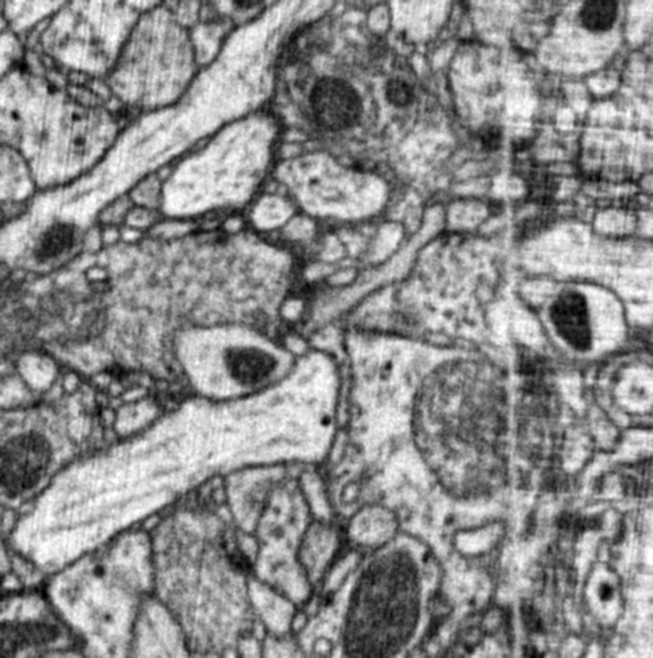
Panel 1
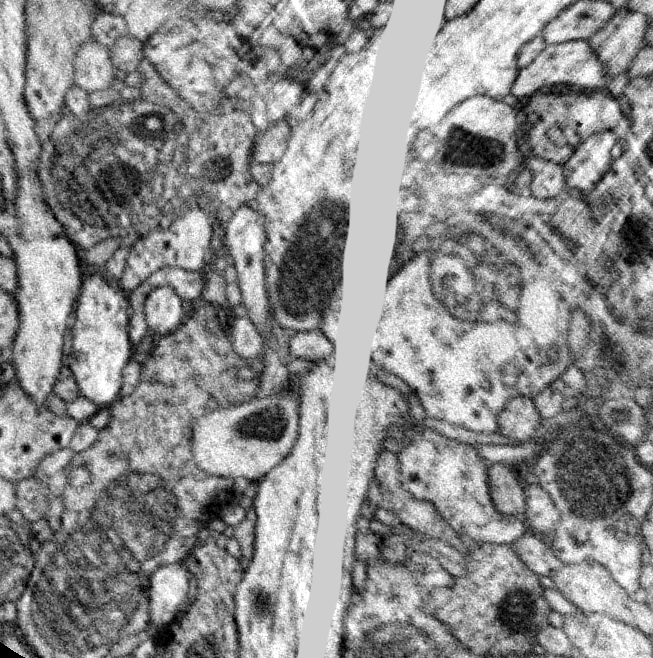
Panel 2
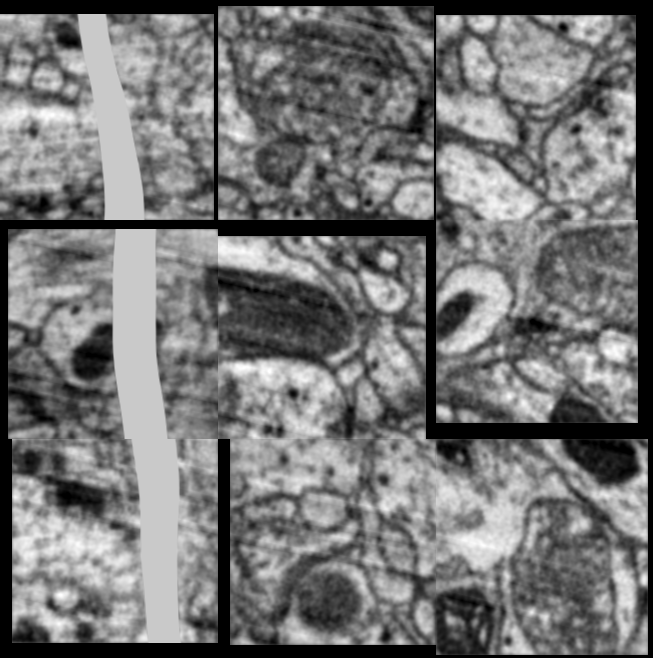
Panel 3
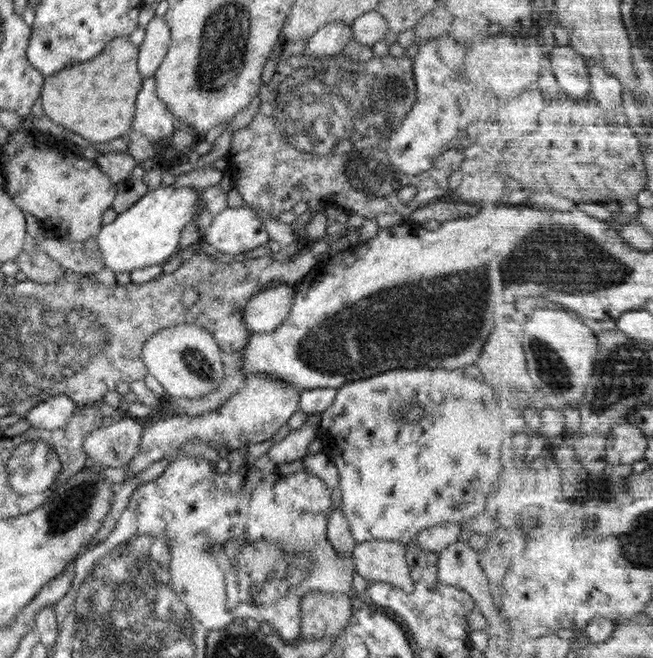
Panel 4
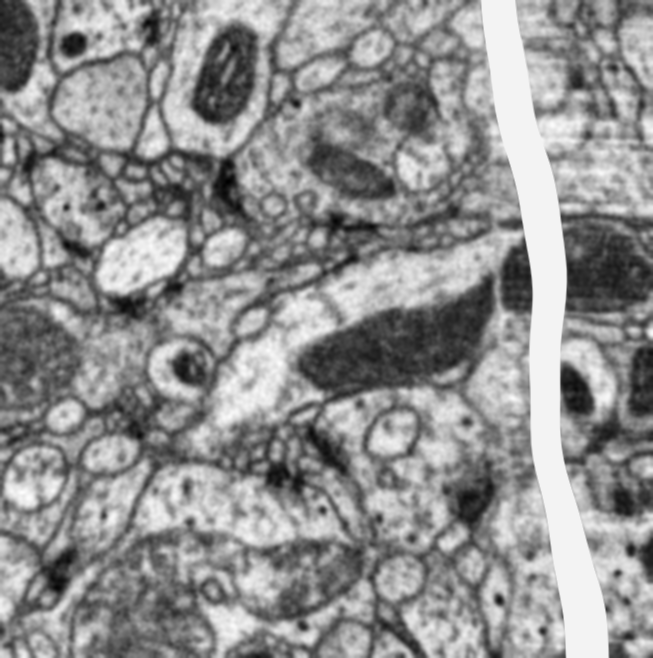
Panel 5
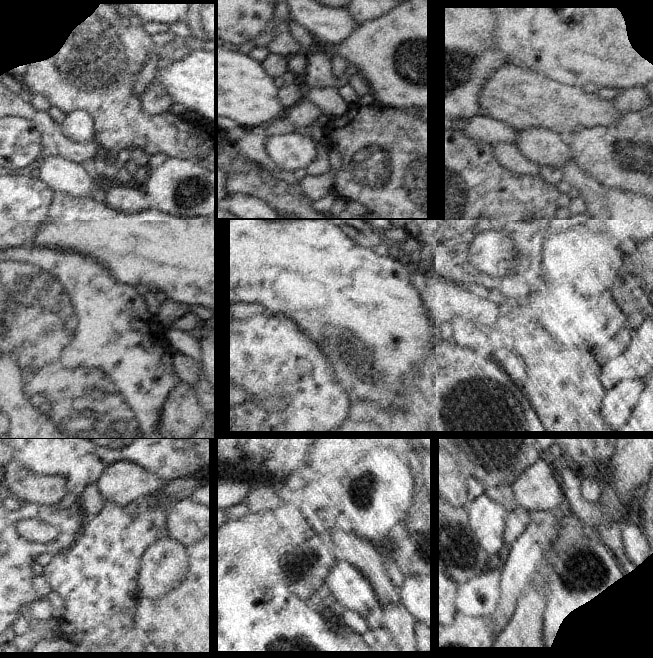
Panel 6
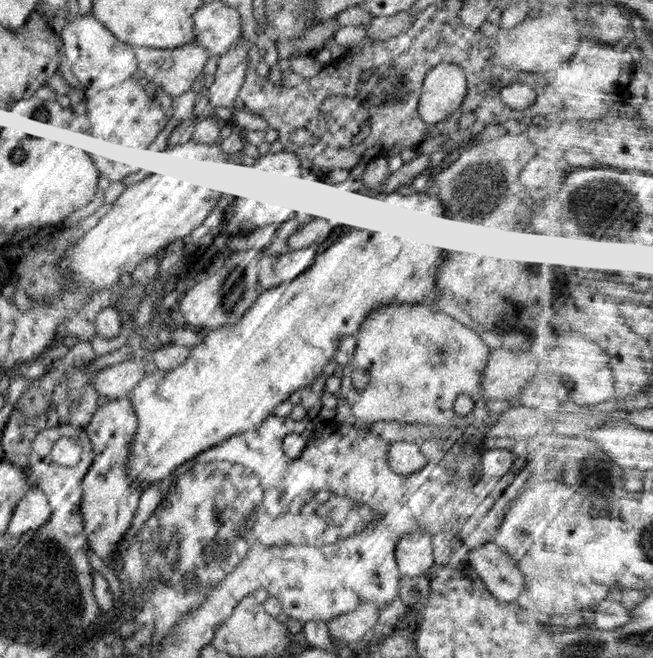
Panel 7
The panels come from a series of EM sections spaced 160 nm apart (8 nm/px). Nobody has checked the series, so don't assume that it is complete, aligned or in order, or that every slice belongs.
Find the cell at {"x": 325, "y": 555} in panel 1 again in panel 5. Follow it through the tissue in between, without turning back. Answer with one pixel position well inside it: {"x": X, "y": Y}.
{"x": 348, "y": 643}

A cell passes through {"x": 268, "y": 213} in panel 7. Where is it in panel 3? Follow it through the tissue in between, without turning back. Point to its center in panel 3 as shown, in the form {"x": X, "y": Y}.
{"x": 419, "y": 201}

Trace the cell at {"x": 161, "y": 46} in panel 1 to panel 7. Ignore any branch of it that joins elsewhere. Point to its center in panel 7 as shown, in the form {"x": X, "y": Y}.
{"x": 153, "y": 6}

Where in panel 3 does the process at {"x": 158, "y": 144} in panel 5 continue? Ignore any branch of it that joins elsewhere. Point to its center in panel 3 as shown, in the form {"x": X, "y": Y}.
{"x": 479, "y": 68}

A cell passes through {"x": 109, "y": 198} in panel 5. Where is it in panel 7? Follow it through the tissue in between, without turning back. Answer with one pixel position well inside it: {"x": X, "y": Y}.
{"x": 124, "y": 122}

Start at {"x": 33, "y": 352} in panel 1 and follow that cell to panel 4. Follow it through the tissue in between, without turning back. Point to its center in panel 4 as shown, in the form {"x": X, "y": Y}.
{"x": 55, "y": 412}

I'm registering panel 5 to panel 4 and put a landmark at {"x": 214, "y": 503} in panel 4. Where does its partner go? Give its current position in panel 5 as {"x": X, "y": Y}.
{"x": 220, "y": 515}

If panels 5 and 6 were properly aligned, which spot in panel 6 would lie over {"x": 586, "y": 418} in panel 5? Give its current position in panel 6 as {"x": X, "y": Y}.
{"x": 360, "y": 519}

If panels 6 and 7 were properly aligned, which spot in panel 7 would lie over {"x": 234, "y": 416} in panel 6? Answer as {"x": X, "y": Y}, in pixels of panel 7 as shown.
{"x": 421, "y": 438}

